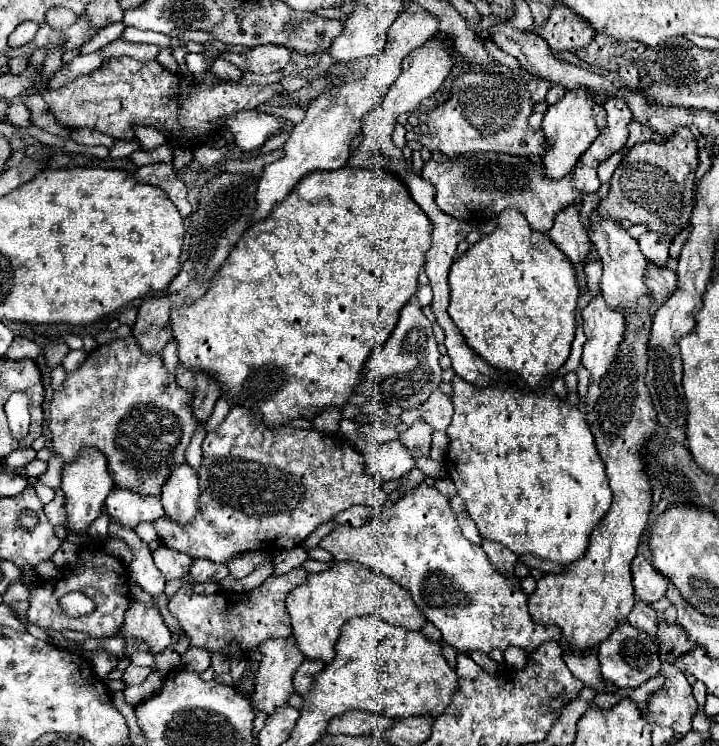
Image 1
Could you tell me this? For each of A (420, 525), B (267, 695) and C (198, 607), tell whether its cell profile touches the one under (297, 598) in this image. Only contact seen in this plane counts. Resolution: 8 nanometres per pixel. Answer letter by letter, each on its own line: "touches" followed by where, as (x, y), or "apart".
A: touches (389, 579)
B: touches (296, 647)
C: touches (285, 604)

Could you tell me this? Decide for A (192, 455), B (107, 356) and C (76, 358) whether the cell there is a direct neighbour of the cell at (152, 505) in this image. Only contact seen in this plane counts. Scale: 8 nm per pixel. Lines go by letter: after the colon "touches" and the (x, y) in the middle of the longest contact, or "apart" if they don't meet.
A: apart
B: touches (135, 492)
C: apart

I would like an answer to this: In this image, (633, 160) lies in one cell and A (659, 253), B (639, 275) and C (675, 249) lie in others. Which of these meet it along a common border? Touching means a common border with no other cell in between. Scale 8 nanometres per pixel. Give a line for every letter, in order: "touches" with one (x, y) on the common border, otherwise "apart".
A: touches (660, 234)
B: touches (610, 218)
C: touches (680, 231)

